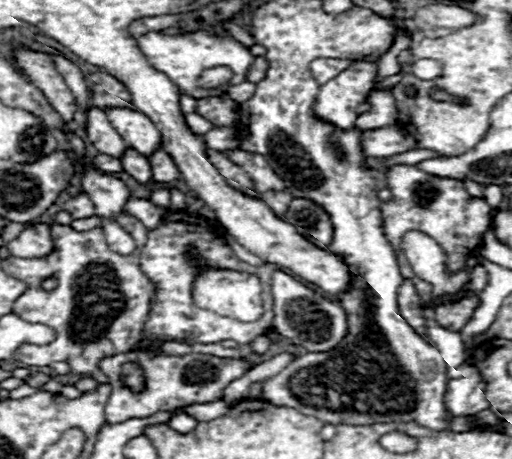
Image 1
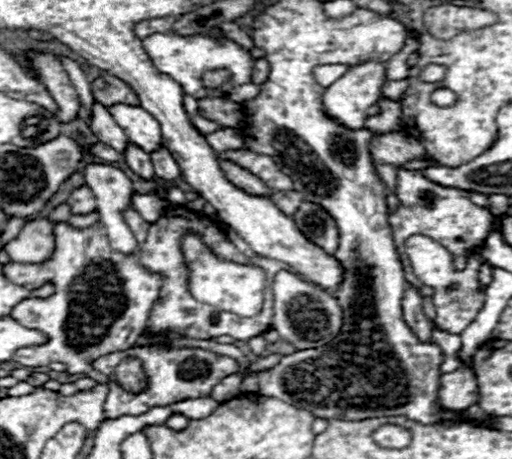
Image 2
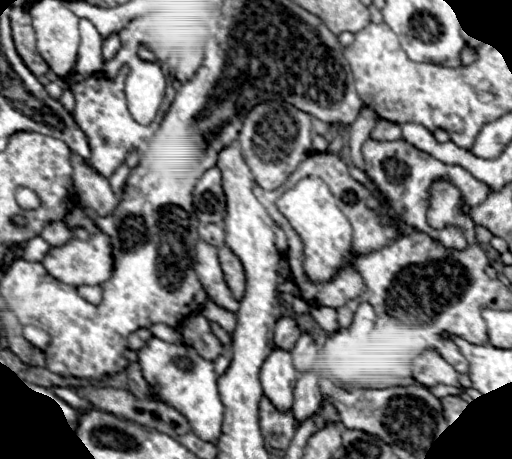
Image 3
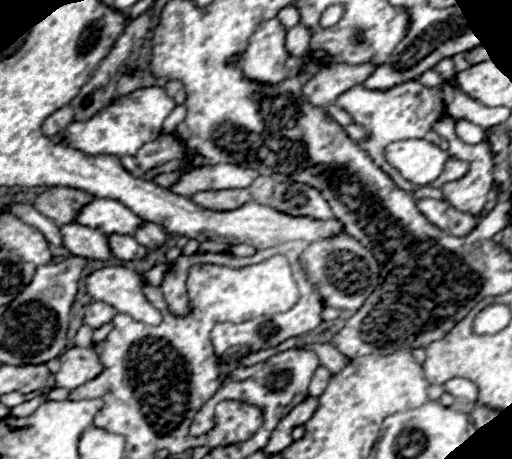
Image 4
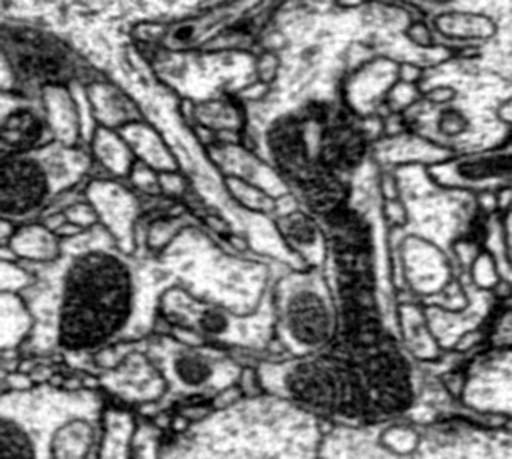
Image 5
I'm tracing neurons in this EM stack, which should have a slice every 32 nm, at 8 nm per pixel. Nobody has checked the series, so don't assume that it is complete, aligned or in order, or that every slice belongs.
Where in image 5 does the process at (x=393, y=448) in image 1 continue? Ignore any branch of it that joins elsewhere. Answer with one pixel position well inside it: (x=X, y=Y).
(x=403, y=440)

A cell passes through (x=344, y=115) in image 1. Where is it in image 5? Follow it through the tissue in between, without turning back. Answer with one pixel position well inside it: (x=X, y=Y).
(x=364, y=92)

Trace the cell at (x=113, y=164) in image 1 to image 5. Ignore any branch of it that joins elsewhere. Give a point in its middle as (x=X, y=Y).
(x=15, y=187)

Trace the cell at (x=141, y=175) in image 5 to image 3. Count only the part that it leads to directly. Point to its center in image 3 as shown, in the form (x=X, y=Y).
(x=305, y=354)

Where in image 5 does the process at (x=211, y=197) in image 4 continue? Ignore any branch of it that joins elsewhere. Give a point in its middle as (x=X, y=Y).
(x=252, y=198)

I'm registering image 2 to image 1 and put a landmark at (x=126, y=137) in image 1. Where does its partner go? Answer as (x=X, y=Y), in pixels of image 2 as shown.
(x=126, y=128)

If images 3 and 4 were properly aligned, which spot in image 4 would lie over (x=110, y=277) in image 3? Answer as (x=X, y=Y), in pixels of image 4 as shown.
(x=241, y=82)

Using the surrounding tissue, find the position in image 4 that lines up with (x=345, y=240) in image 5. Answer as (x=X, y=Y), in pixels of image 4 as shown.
(x=337, y=183)

